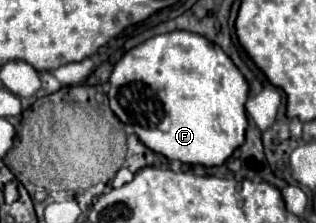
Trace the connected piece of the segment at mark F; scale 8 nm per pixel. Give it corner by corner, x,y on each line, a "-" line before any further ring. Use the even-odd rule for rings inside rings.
168,32
152,36
140,46
128,50
114,66
110,76
110,108
124,122
130,124
136,136
154,152
168,160
180,160
184,164
220,166
236,148
244,144
248,118
244,114
244,98
248,98
248,82
236,64
224,54
224,50
194,32

